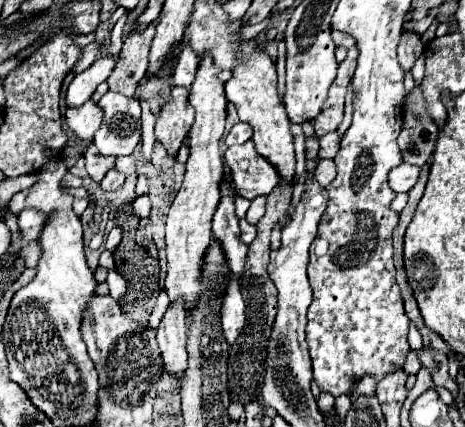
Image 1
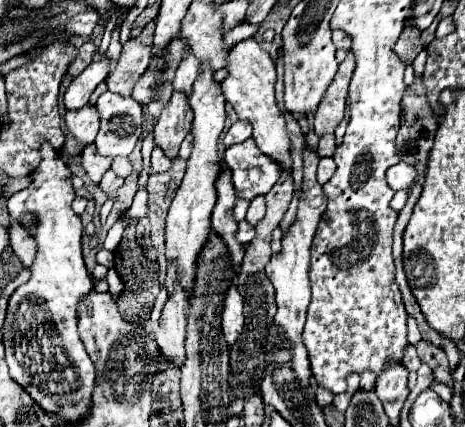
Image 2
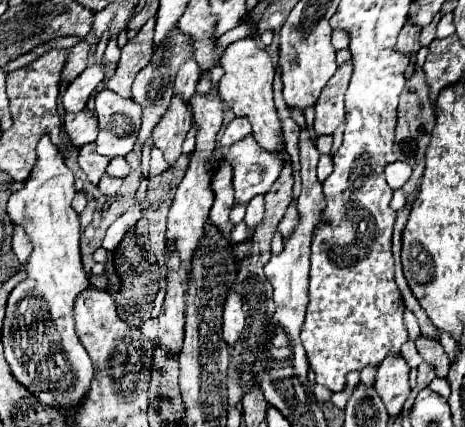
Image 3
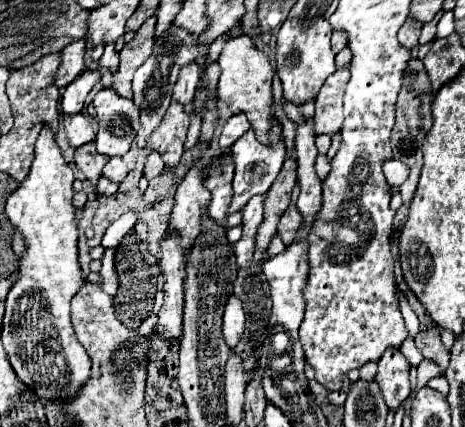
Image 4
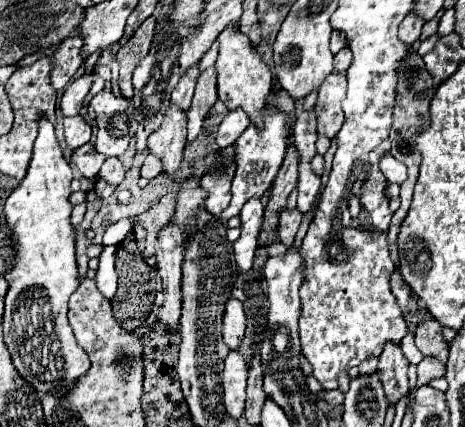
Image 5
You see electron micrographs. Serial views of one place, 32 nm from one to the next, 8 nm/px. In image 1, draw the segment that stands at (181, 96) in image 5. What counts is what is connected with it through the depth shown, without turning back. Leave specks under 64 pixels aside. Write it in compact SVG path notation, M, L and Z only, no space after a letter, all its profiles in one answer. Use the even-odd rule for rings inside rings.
M184 46L184 50L182 50L180 56L178 56L176 68L174 68L174 86L190 90L192 80L194 80L194 76L196 76L198 64L200 64L200 60L196 58L194 50L192 50L190 46Z

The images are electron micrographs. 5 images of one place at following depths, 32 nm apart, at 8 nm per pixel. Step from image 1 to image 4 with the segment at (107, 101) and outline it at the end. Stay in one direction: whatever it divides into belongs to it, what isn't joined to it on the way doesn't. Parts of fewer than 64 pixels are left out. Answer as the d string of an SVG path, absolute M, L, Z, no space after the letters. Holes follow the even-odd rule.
M110 88L100 90L92 104L98 120L98 152L104 156L124 156L140 128L140 108Z

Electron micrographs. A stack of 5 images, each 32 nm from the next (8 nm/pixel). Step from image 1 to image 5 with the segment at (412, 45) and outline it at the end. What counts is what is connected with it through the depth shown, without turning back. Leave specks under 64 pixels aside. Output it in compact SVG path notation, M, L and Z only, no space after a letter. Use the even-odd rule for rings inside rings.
M410 10L408 12L408 16L402 20L402 24L400 24L400 30L398 30L398 36L400 36L400 40L404 42L404 44L414 44L414 40L420 36L420 32L422 32L422 26L424 26L424 20L422 20L422 16L416 16L416 12L414 10Z

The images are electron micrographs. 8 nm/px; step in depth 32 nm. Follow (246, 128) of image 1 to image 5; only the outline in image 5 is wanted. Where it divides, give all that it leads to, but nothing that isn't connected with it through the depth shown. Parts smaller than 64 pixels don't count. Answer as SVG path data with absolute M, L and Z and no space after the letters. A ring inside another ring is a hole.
M242 108L230 110L222 118L222 122L220 122L218 130L216 130L216 144L220 148L226 148L226 146L234 144L240 138L240 134L248 128L248 124L250 124L250 118L248 118L246 112L242 112Z

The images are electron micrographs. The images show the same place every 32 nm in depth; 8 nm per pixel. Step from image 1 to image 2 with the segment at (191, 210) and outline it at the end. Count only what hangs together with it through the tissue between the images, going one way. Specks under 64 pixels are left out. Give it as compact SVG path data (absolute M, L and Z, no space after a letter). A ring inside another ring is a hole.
M202 66L200 76L194 84L194 92L188 98L190 106L194 110L194 124L192 124L192 134L194 134L194 150L188 158L188 168L186 176L176 190L176 196L172 200L172 206L168 210L166 218L166 256L168 256L168 276L166 276L166 290L172 292L174 278L178 278L180 286L190 292L192 290L192 280L196 274L196 256L202 250L204 242L208 240L208 228L210 228L210 214L216 204L216 188L214 182L220 172L220 158L218 158L218 136L224 128L224 96L220 92L220 84L212 80L212 68Z

